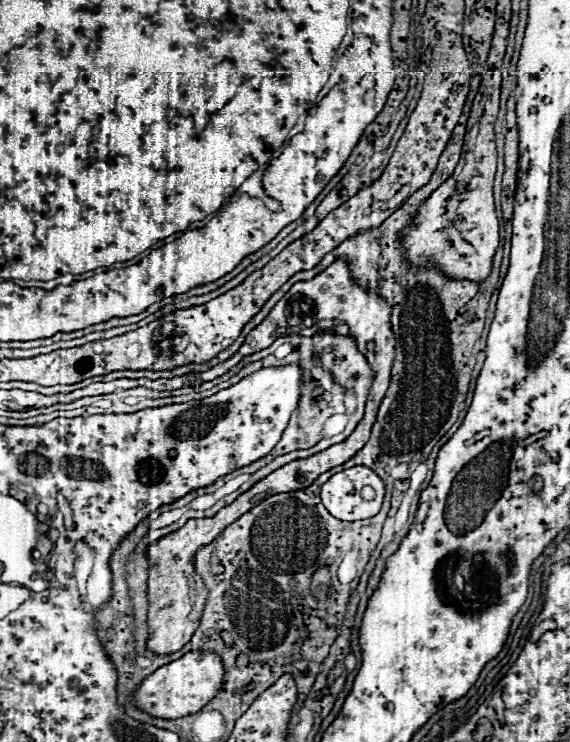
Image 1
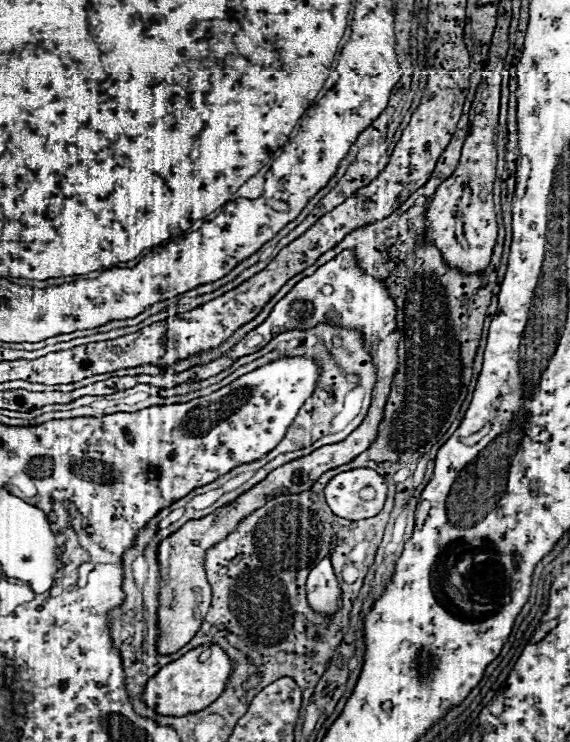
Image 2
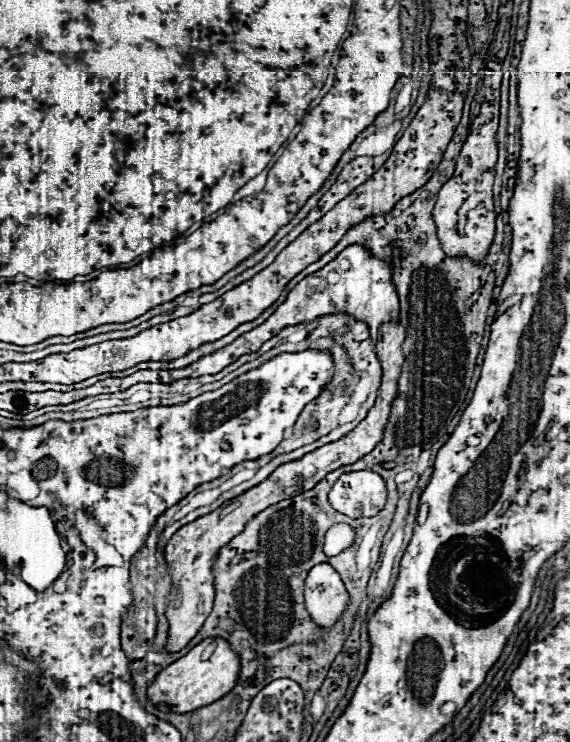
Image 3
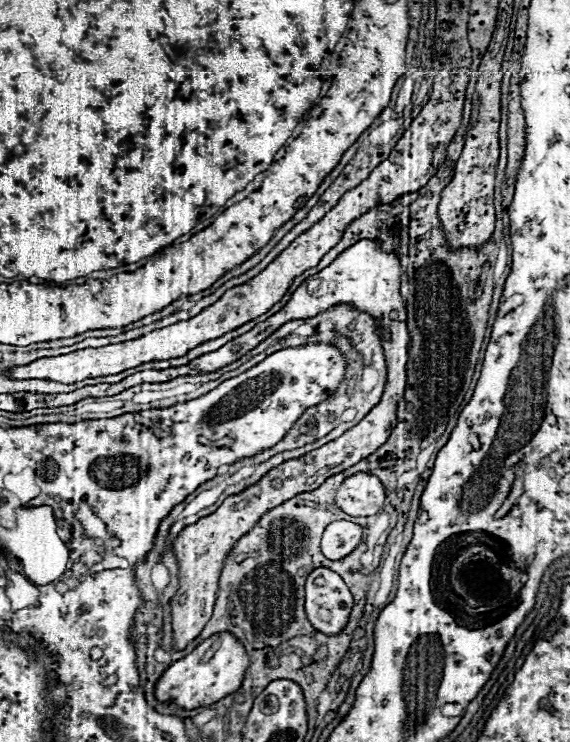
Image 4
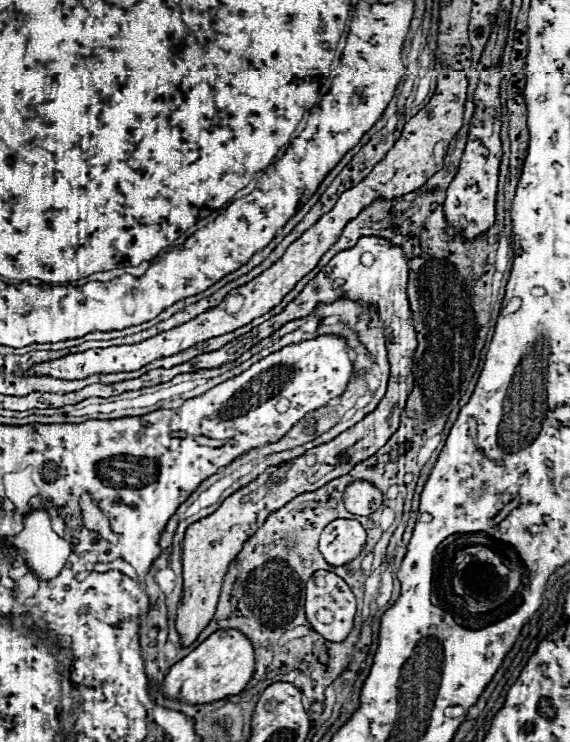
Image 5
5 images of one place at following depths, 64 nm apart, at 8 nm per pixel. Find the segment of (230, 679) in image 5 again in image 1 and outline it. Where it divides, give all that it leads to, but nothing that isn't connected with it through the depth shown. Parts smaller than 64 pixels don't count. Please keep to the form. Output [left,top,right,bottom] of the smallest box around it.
[134,650,224,718]

